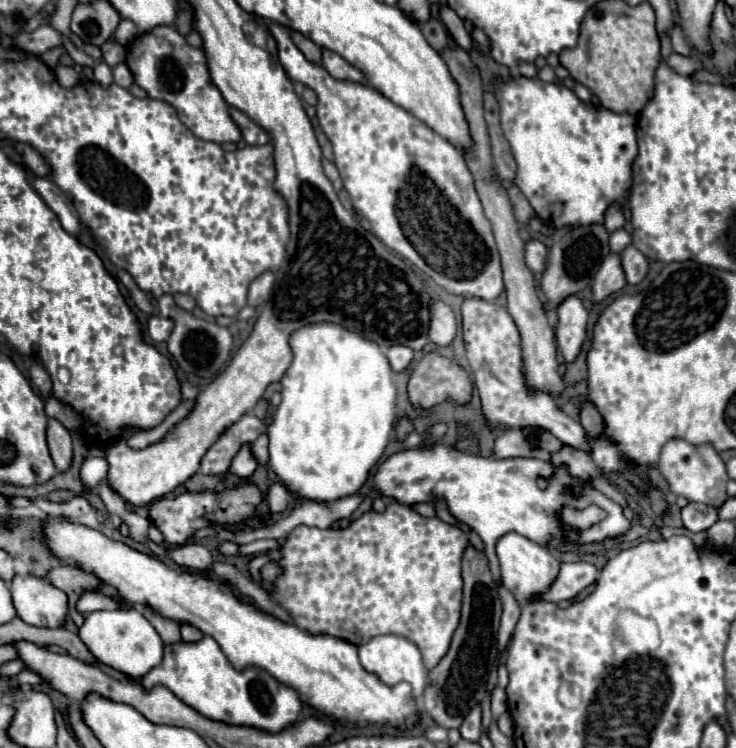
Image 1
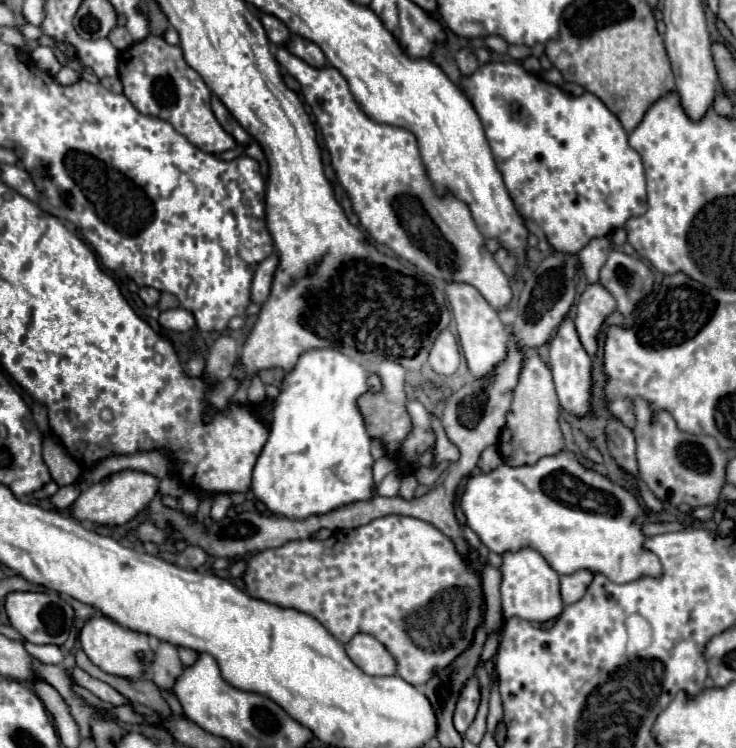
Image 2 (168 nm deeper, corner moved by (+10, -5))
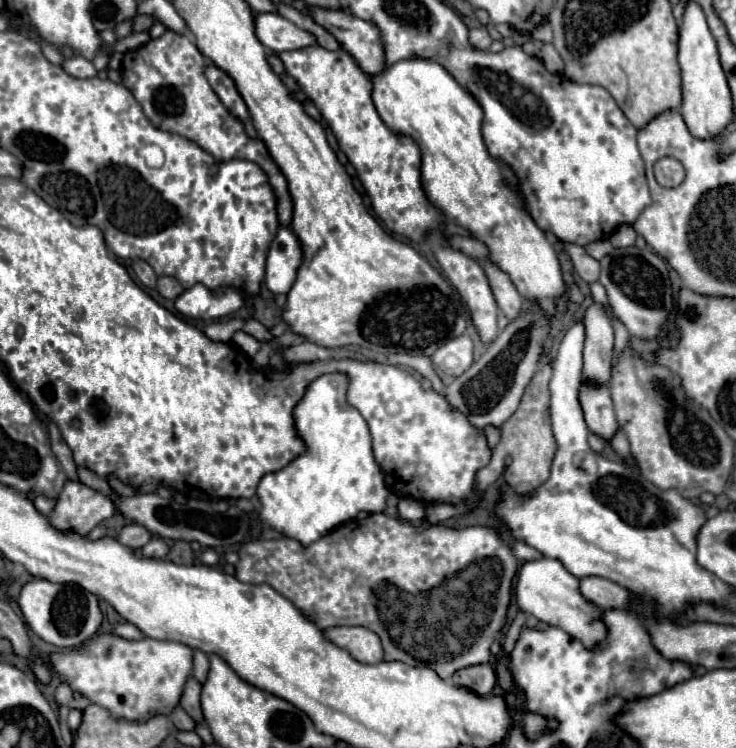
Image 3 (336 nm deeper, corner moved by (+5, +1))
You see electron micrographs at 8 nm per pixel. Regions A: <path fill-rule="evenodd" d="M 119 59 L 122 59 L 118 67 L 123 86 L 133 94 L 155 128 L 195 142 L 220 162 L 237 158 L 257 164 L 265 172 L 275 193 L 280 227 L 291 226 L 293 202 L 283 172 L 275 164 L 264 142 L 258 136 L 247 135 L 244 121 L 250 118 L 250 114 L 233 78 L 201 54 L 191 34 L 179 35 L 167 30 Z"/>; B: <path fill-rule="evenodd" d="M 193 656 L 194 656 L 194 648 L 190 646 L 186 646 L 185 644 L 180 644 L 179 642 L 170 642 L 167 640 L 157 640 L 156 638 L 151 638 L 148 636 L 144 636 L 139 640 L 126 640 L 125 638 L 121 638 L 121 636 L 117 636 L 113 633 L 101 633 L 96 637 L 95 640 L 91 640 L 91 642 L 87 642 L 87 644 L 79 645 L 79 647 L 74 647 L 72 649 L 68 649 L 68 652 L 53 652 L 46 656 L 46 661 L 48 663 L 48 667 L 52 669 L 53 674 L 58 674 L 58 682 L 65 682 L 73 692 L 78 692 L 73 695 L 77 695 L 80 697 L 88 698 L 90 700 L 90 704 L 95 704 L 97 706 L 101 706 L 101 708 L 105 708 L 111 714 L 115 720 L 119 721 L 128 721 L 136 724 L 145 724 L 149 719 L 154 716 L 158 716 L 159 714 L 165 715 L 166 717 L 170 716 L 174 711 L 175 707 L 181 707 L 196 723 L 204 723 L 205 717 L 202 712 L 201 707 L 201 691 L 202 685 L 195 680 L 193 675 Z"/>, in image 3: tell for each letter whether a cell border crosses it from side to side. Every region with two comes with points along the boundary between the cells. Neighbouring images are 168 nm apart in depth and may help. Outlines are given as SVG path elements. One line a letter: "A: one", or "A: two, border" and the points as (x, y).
A: two, border (208, 61), (204, 65), (204, 76), (208, 84), (222, 103), (243, 121)
B: two, border (191, 677), (185, 681), (184, 688), (181, 691), (180, 706)

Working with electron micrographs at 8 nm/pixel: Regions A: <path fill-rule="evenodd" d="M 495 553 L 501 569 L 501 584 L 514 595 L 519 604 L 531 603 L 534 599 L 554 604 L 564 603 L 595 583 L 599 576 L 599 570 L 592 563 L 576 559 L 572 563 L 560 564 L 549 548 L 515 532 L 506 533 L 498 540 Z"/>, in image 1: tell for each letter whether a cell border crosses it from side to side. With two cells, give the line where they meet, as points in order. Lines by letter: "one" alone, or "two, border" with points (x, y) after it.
A: two, border (561, 564), (553, 583), (535, 598)

